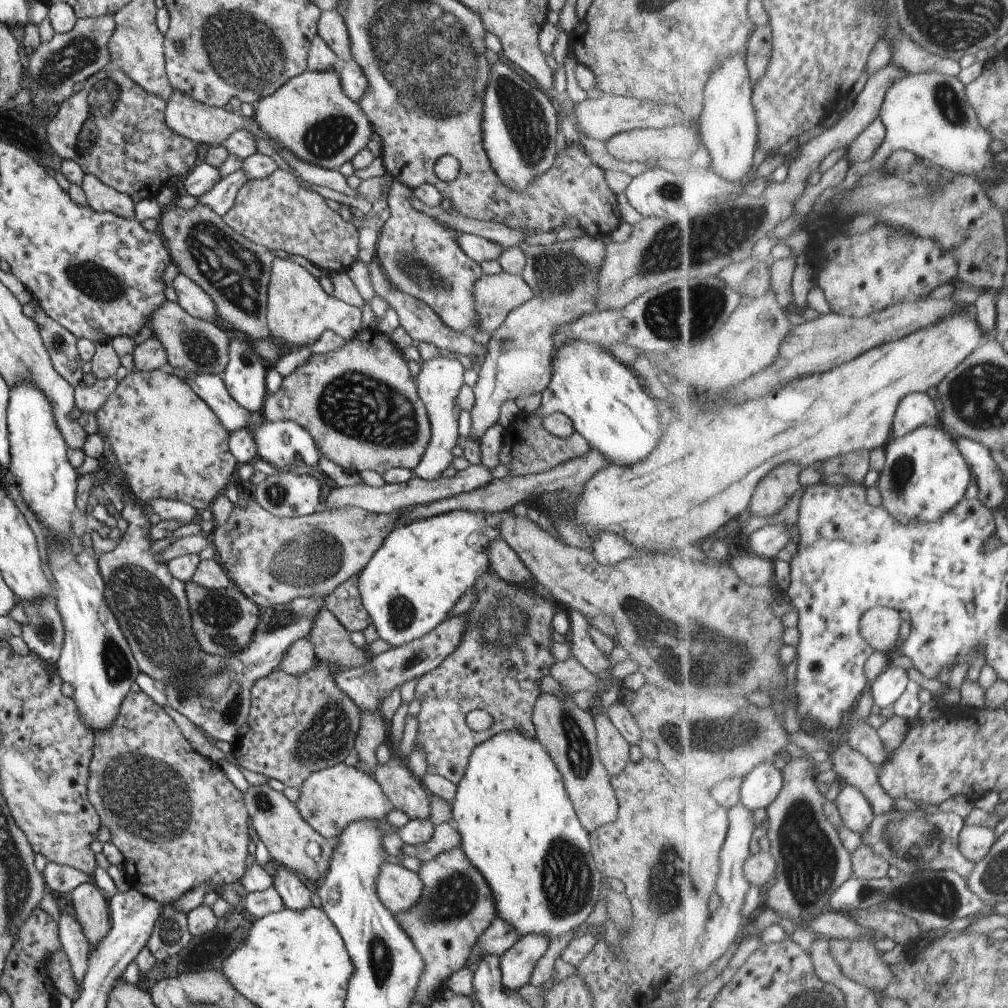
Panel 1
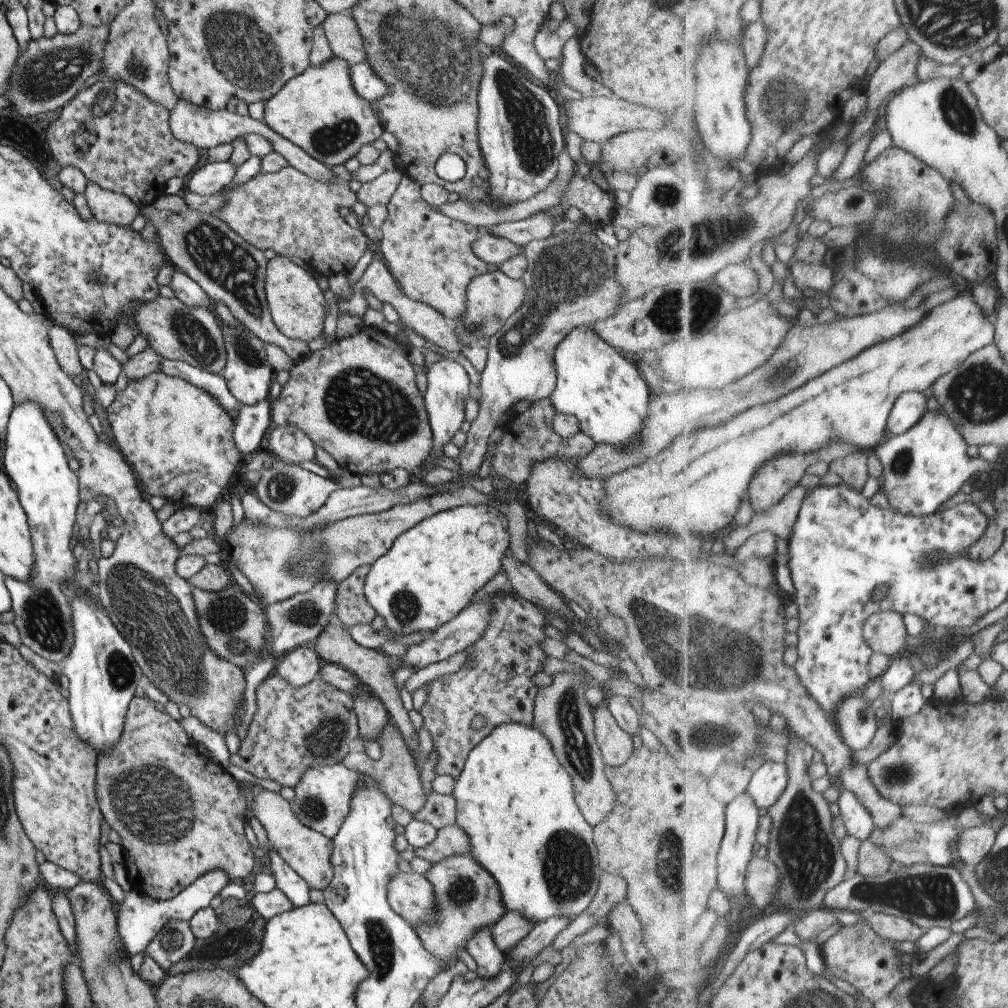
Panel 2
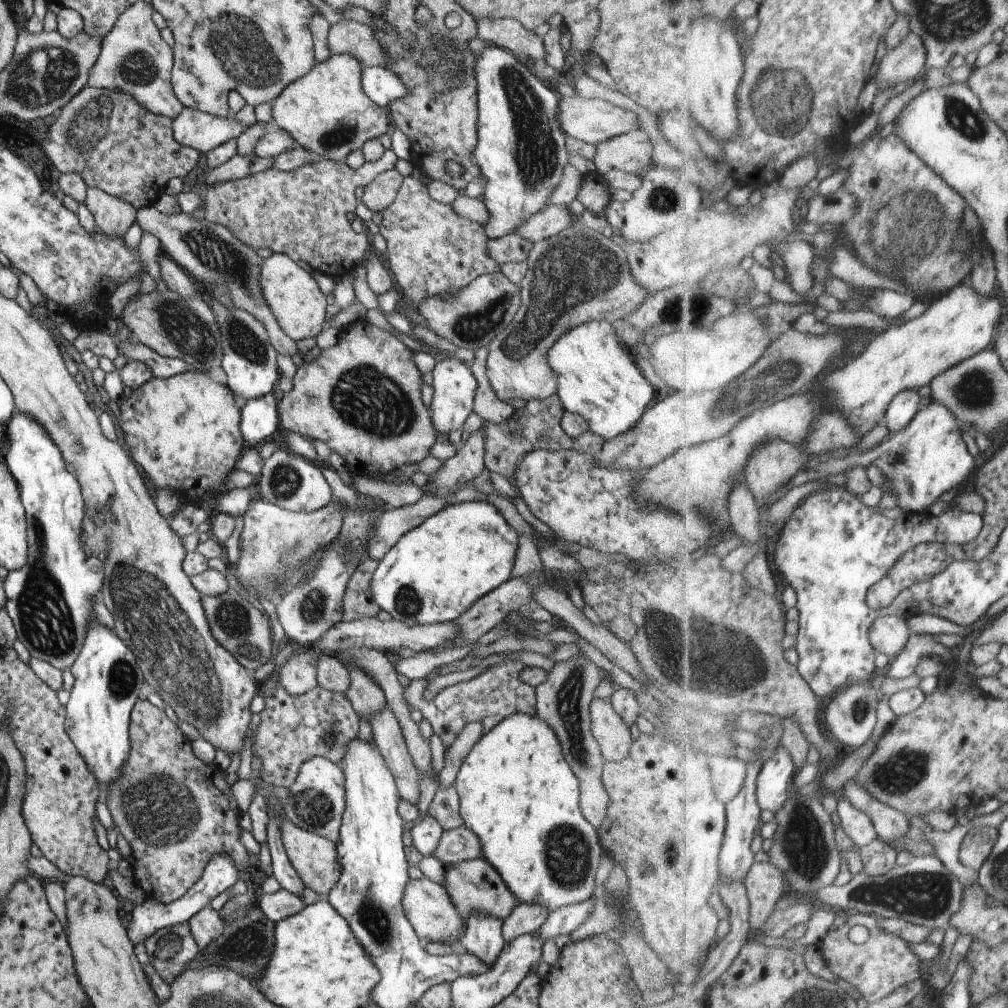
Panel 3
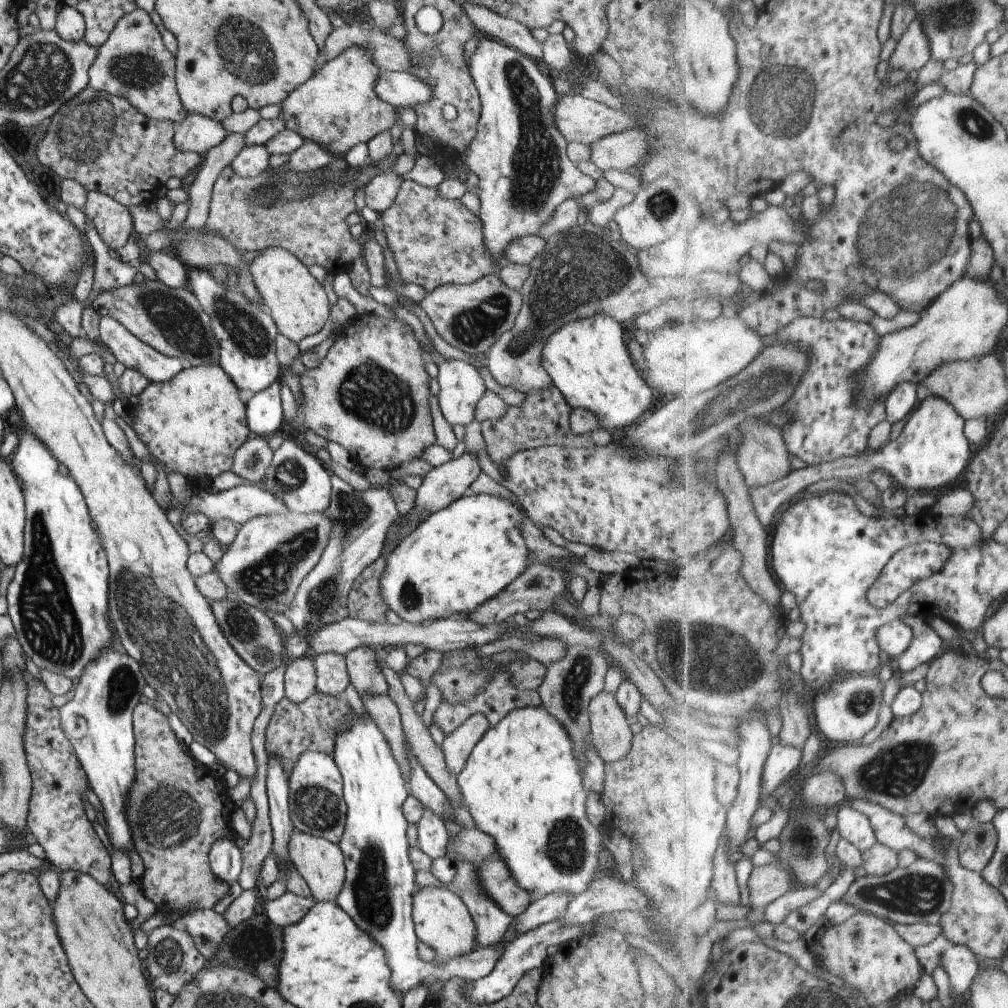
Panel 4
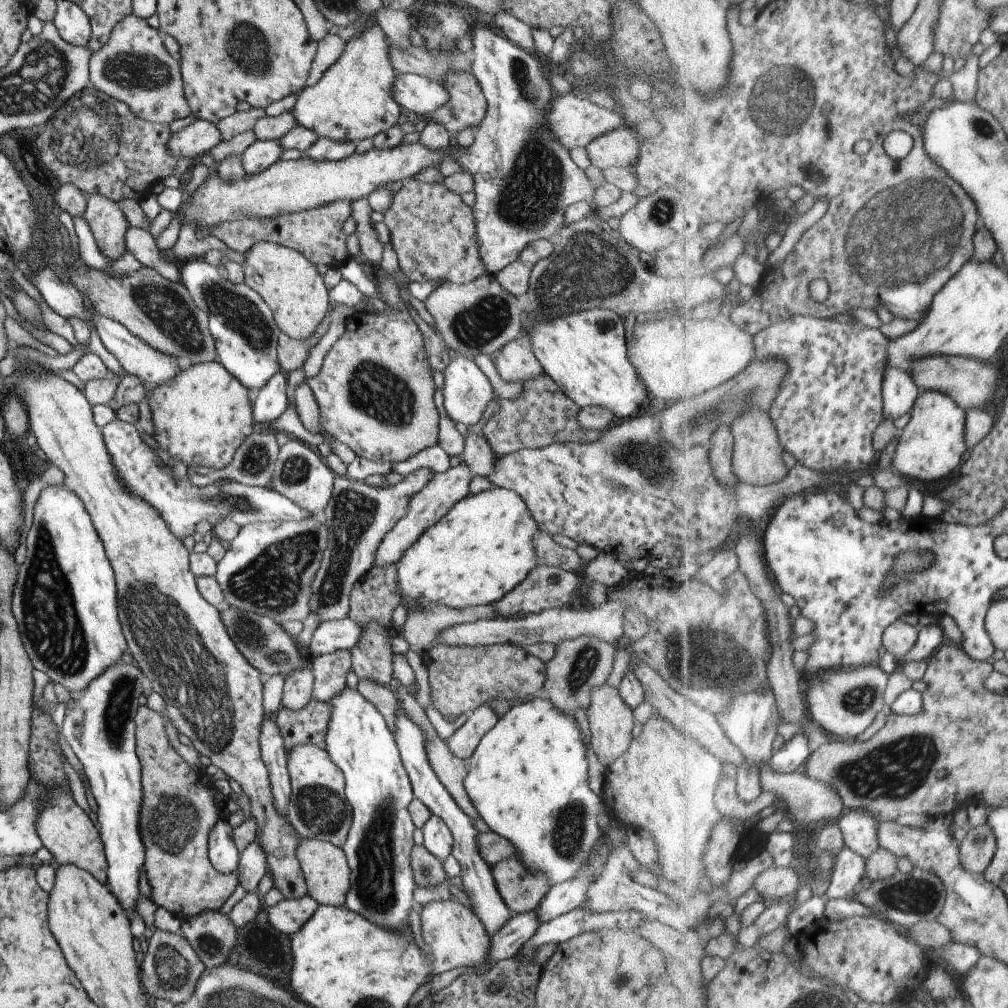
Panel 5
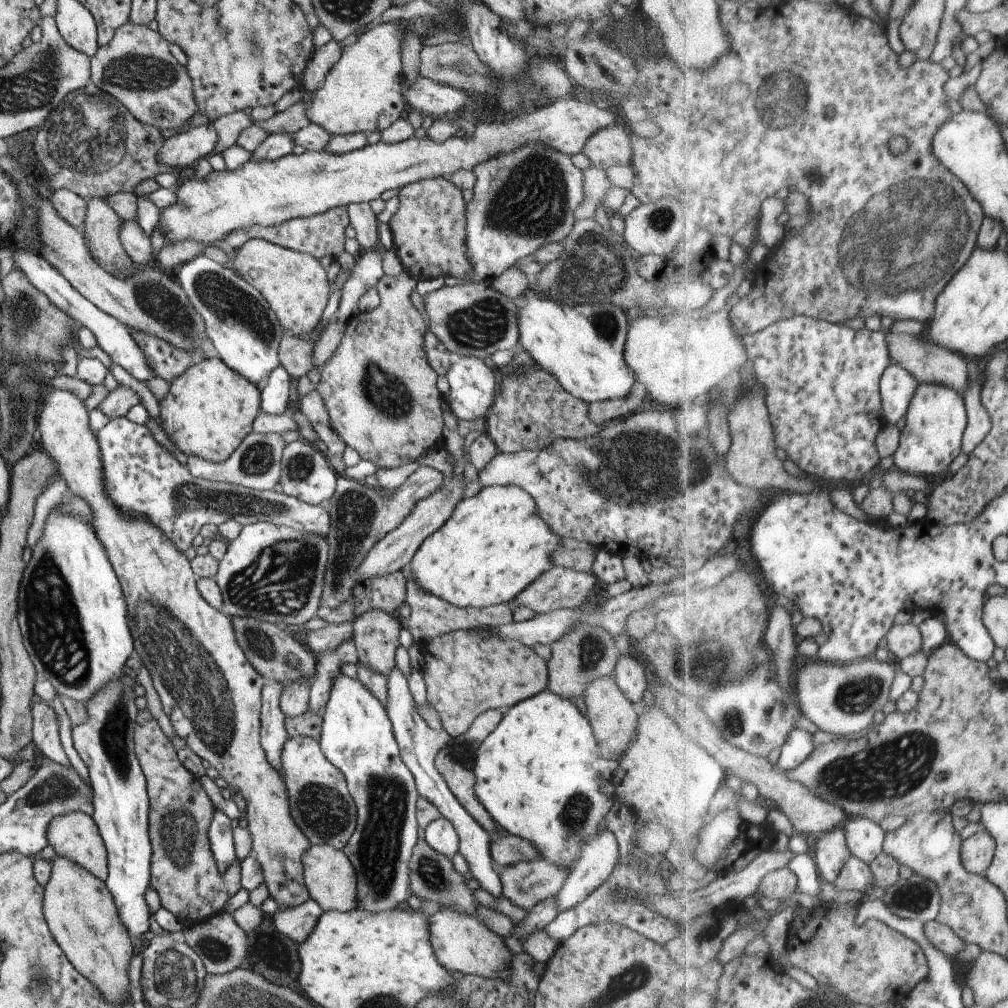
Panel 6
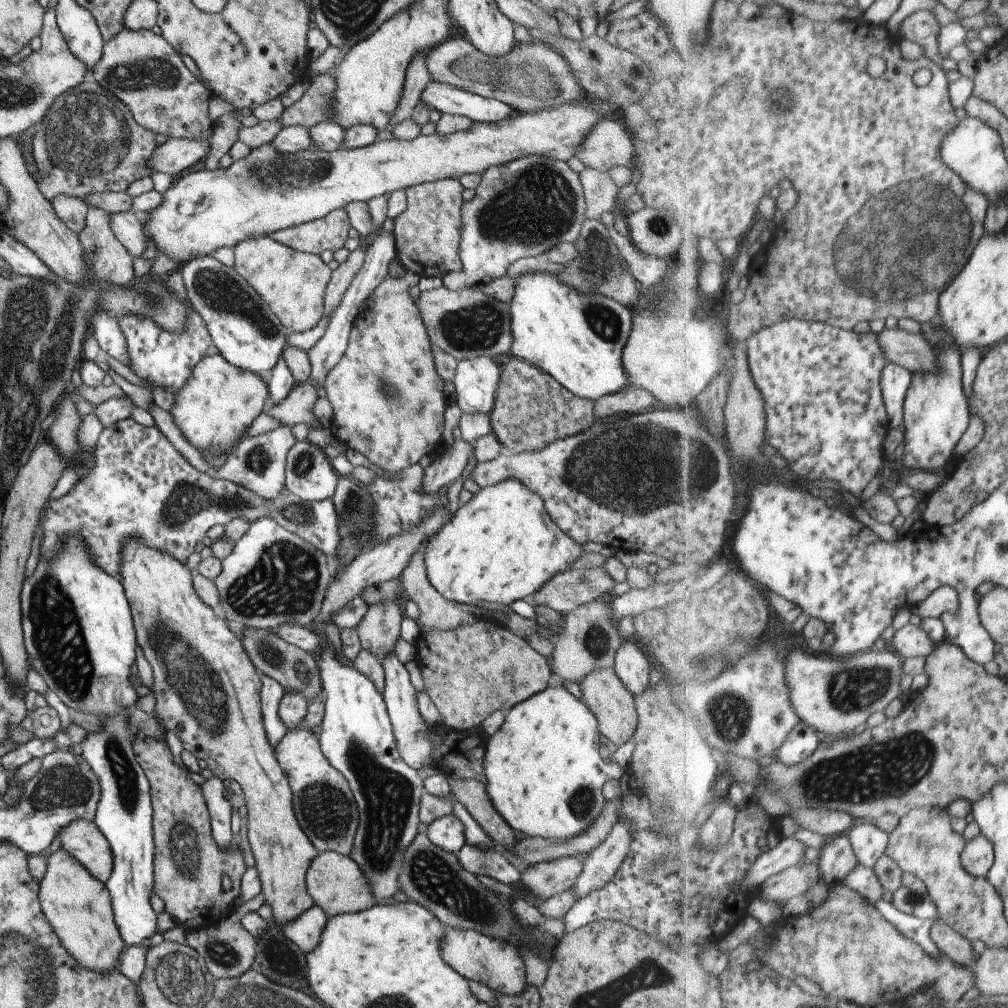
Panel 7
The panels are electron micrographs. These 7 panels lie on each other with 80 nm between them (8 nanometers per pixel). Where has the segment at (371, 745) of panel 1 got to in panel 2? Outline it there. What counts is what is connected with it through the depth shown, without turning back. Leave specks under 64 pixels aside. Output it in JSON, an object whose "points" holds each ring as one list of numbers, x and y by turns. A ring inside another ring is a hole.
{"points":[[361,684,361,691,352,698,352,707,356,714,358,736,374,740,388,718,383,703]]}

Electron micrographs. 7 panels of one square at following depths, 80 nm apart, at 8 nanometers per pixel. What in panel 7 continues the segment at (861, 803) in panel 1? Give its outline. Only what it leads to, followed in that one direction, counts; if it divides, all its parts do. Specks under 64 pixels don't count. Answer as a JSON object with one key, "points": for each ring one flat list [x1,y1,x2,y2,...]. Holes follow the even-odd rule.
{"points":[[855,821,848,834,859,864,873,869,879,859,887,854,890,834,877,828,876,823]]}

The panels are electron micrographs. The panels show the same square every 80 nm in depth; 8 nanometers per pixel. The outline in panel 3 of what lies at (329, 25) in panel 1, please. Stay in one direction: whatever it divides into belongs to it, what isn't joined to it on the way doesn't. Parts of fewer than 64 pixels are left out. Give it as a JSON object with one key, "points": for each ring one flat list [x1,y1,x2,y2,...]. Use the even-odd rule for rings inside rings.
{"points":[[340,18,336,24,330,25,326,34,326,45,331,55,349,53,363,67,385,67,388,56,369,26]]}

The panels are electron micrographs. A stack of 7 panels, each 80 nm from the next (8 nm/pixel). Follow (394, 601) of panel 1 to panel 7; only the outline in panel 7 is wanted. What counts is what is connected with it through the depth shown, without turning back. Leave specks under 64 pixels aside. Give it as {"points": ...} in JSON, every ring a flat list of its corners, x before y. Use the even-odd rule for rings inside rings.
{"points":[[509,477,479,489,468,502,459,504,455,515,429,538,424,548,424,565,428,583,445,600,466,605,485,600,509,606,514,600,529,599,553,575,573,568,573,562,583,553,581,545,574,543,549,518,541,497,519,479]]}

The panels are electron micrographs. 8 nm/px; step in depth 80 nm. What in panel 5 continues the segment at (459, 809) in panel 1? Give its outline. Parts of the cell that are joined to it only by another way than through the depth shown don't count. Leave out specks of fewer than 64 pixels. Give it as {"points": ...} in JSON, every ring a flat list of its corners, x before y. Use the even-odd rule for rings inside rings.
{"points":[[533,698,515,702,499,718,498,721,488,730,481,740,470,750,467,758,467,774,464,778,464,789,473,803,476,811,483,822,489,827,491,832,504,836,516,848,516,859,519,859,530,873,543,873,550,882,550,886,569,880,574,877,578,868,588,857,588,852,603,839,603,832,598,827,598,815,604,812,603,800,589,789,587,783,587,761,585,760,585,745,581,739,581,734,577,729,577,723,571,715,558,711,552,702,547,698]]}

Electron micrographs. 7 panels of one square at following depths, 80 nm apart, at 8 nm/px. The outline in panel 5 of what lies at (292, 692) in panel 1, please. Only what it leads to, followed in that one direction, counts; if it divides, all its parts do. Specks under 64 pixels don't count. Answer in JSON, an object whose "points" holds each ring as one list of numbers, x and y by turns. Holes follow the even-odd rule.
{"points":[[313,698,299,710,279,708,276,725,282,736,286,752,295,745,311,743,324,750,324,736,329,718,328,702]]}

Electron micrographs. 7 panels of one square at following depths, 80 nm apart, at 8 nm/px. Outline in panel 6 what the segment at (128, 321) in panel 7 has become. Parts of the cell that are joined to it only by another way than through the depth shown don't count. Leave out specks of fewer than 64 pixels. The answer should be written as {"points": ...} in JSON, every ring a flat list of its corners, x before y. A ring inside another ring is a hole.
{"points":[[128,328,128,331,137,348,140,348,152,373,163,378,168,384,181,376,183,371,195,361,188,352,175,348,166,343,166,340,146,335,146,332,135,329]]}

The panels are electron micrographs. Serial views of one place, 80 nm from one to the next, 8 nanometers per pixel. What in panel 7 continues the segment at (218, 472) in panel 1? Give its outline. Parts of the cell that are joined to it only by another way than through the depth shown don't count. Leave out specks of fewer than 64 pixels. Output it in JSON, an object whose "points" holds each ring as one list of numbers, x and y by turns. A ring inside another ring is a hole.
{"points":[[219,354,206,356,192,368,185,386,174,395,175,404,169,414,197,452,229,454,251,421,265,411,269,398,266,382,266,377,237,368]]}

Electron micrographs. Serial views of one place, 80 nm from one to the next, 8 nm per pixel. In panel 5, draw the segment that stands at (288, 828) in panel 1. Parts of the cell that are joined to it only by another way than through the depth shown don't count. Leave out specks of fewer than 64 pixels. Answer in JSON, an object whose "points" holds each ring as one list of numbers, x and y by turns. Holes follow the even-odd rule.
{"points":[[300,838,300,844,297,845,294,855,298,860,301,874,304,876,308,895,319,905,343,906,345,893,350,885,350,868,341,848,325,841]]}

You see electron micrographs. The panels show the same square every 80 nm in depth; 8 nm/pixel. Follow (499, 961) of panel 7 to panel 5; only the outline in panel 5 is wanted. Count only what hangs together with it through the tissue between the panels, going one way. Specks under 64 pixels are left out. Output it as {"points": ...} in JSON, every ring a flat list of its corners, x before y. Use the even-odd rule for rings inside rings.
{"points":[[457,900,431,901,416,909,420,916,421,940,427,944,429,956,431,956,431,974,430,979,413,992,413,996,409,998,408,1007,414,1006,428,993,433,975,451,968,479,969,488,960,490,949,490,936,477,915,459,904]]}

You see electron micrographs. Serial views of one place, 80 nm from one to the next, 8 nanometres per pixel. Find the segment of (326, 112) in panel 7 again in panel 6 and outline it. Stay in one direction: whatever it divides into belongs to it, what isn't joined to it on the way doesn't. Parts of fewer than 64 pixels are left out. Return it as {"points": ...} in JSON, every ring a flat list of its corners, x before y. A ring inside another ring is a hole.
{"points":[[306,91,302,100,288,106,285,110,276,112,271,118,256,122,268,135,273,133,294,133,310,122,306,115,306,102,313,94,313,91]]}

